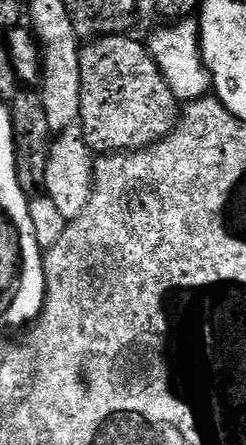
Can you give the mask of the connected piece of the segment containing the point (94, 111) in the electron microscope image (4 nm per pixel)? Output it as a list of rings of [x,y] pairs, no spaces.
[[[110,34],[81,47],[80,133],[91,151],[116,154],[142,150],[174,128],[180,103],[164,80],[149,49],[131,36]]]

